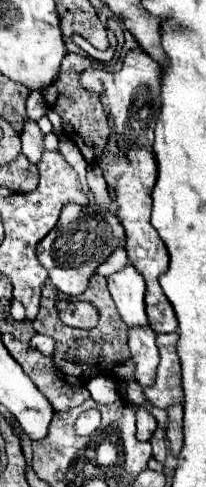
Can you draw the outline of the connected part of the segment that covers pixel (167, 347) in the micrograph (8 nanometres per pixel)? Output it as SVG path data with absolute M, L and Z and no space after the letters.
M178 333L156 335L156 345L160 349L160 365L156 369L156 381L150 387L142 387L146 401L158 409L170 409L182 403L182 381L180 381L180 361L176 353Z

